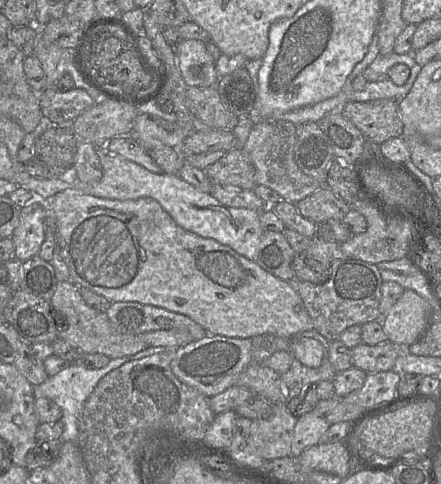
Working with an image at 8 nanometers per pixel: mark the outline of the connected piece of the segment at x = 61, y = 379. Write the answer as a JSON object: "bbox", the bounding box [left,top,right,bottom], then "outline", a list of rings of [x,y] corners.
{"bbox":[33,347,167,442],"outline":[[[147,347],[146,349],[129,356],[113,358],[109,363],[100,369],[88,369],[81,364],[71,363],[69,367],[63,369],[54,376],[38,386],[33,386],[35,399],[39,397],[47,397],[53,400],[62,410],[61,421],[64,424],[64,431],[61,435],[60,442],[76,442],[78,438],[78,416],[85,400],[93,392],[98,382],[109,372],[120,367],[121,365],[132,361],[138,360],[156,353],[164,352],[167,350],[165,347]]]}

